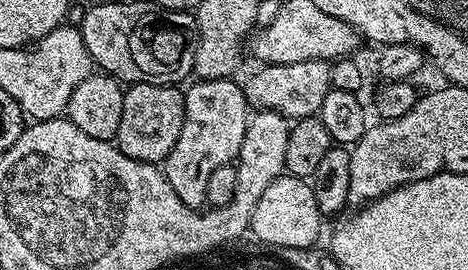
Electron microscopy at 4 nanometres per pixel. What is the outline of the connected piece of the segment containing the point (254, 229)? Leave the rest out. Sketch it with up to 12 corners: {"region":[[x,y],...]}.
{"region":[[284,175],[257,199],[250,232],[312,248],[325,224],[310,180]]}

